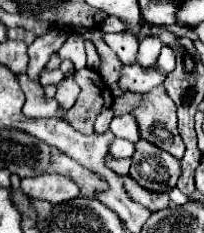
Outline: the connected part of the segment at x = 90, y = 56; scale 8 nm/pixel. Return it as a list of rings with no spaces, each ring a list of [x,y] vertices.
[[[85,41],[85,49],[87,49],[87,67],[97,71],[99,65],[101,65],[101,57],[99,57],[97,49],[91,45],[91,41]]]

